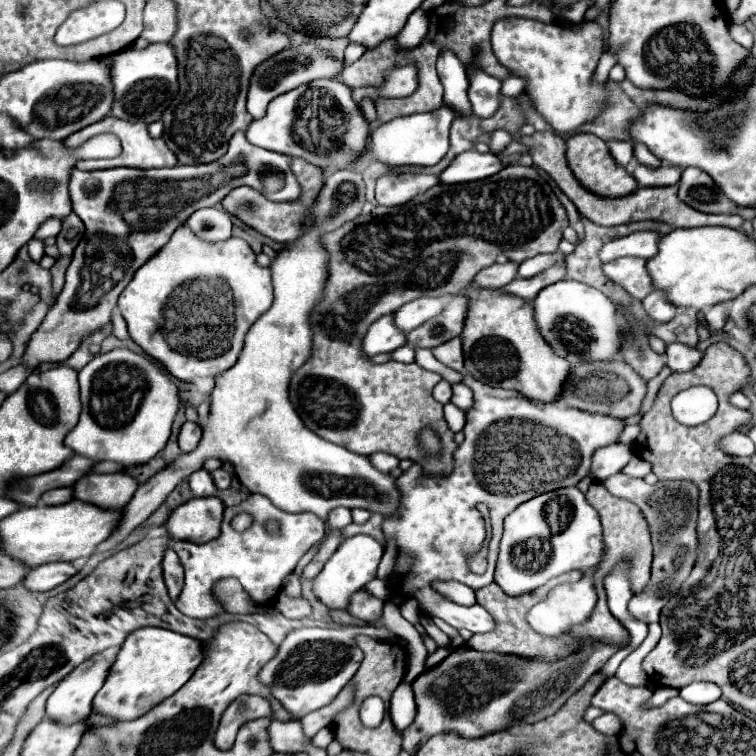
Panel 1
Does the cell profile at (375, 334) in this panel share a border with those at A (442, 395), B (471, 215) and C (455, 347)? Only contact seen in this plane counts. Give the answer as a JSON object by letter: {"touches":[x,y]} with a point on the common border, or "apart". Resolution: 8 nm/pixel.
{"A":"apart","B":{"touches":[367,330]},"C":"apart"}

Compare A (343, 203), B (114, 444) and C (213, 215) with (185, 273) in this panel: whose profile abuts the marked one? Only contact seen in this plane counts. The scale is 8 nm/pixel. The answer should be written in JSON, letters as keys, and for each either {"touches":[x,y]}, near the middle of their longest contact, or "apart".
{"A":{"touches":[252,323]},"B":{"touches":[159,364]},"C":{"touches":[201,238]}}

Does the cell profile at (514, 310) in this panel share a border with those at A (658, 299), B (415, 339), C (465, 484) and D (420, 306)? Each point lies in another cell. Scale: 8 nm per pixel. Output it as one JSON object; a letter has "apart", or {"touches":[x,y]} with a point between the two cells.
{"A":"apart","B":{"touches":[467,313]},"C":{"touches":[508,389]},"D":"apart"}

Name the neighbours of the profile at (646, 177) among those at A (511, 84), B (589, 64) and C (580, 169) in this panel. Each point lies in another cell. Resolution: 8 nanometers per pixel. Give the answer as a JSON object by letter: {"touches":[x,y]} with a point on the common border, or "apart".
{"A":"apart","B":"apart","C":{"touches":[635,180]}}

